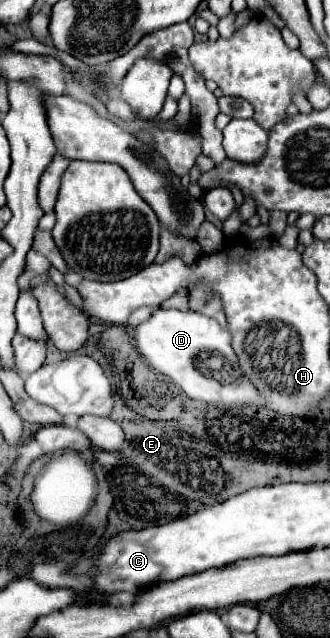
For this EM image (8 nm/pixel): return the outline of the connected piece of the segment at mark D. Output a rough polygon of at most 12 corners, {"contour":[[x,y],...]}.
{"contour":[[163,310],[135,328],[141,356],[213,406],[265,408],[231,332]]}

